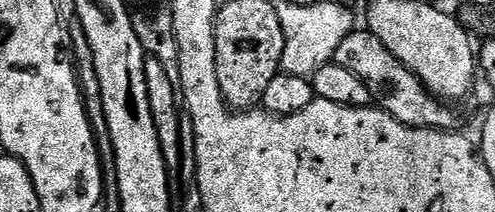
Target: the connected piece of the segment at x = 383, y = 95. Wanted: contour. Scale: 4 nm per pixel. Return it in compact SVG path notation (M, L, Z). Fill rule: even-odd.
M355 29L338 46L334 61L350 73L358 73L366 89L370 89L373 104L407 127L430 127L437 131L450 131L457 125L456 115L445 100L431 95L413 71L409 71L384 48L382 41L367 29Z

